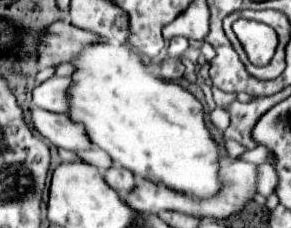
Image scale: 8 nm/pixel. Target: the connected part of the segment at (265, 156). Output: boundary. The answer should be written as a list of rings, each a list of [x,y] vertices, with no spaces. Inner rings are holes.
[[[257,145],[255,149],[251,149],[251,151],[247,151],[245,155],[241,155],[241,159],[243,159],[243,161],[251,161],[251,163],[255,163],[255,165],[263,165],[263,163],[275,165],[275,155],[273,155],[265,145]]]

